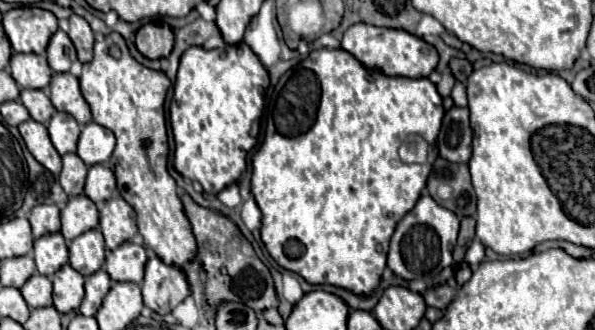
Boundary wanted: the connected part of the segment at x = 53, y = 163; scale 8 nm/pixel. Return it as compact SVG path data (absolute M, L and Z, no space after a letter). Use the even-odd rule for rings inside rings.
M33 119L19 125L19 133L29 149L29 153L47 167L53 175L59 175L61 171L61 155L51 147L51 139L47 135L47 127L43 123L37 123Z

